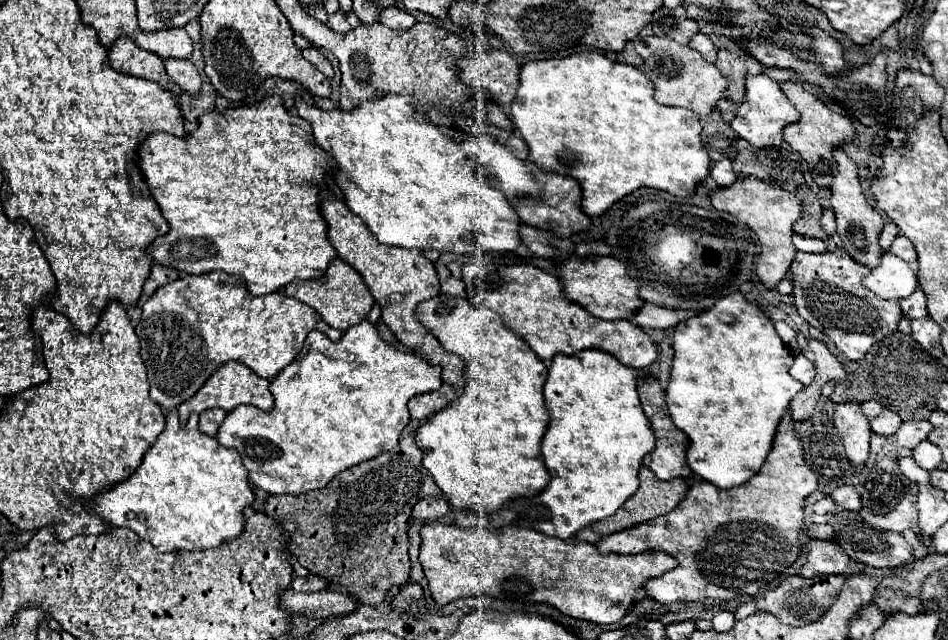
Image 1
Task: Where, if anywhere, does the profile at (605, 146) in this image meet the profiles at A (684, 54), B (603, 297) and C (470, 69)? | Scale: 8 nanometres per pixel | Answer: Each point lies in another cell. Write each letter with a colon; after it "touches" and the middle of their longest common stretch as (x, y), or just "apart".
A: touches (663, 103)
B: apart
C: touches (517, 87)

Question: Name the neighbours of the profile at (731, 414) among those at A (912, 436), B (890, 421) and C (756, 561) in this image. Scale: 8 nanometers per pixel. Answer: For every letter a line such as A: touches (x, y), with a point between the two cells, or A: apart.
A: apart
B: apart
C: touches (760, 466)

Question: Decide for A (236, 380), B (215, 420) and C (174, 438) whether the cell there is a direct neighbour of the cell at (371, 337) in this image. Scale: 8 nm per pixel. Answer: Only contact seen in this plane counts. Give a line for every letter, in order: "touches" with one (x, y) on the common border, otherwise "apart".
A: touches (255, 405)
B: touches (220, 424)
C: touches (239, 456)

